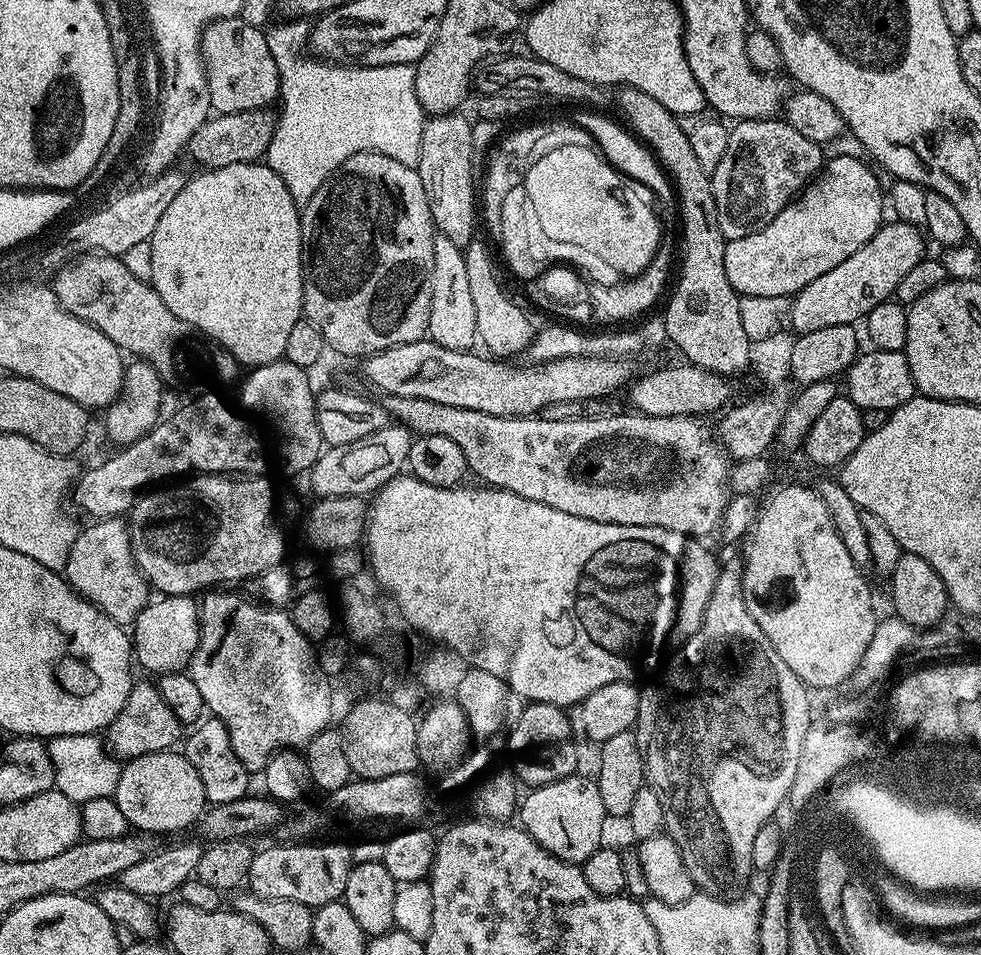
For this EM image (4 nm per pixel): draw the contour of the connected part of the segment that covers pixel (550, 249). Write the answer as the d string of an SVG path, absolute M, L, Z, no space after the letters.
M524 184L514 186L514 189L506 194L505 201L502 202L498 231L500 231L500 246L504 262L521 282L541 276L548 268L555 267L557 263L575 266L593 283L598 282L604 290L614 287L622 279L620 272L616 271L614 266L610 266L598 254L593 254L586 247L578 246L577 243L558 242L557 239L550 238L539 225L534 202L531 201L530 194L526 193Z

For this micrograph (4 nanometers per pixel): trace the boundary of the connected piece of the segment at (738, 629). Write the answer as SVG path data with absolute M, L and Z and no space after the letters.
M728 552L718 564L716 589L708 603L708 610L704 614L704 621L689 640L684 641L679 648L671 653L670 659L659 669L660 677L640 694L638 718L636 719L635 734L640 751L644 754L644 779L647 787L653 788L658 794L658 802L662 802L662 818L664 819L663 831L676 843L682 854L682 862L686 862L686 870L690 870L690 878L695 882L697 889L707 892L709 896L723 897L725 894L735 893L743 889L748 875L754 872L751 858L751 846L754 845L755 835L764 824L773 819L780 803L789 799L789 792L794 782L794 769L796 768L797 755L801 753L802 740L806 738L807 727L814 719L812 704L808 701L809 689L778 658L778 650L770 646L770 638L762 634L762 626L754 622L754 614L746 610L744 601L744 560L736 552Z

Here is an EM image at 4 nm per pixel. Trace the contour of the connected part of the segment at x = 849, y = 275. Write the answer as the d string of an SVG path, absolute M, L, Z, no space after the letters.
M896 218L892 222L893 224L891 222L881 224L874 238L866 242L866 246L858 246L858 250L854 250L854 254L846 258L846 262L838 262L834 270L826 270L822 278L814 278L810 286L806 286L801 292L791 297L788 320L790 327L792 326L794 330L793 333L823 330L826 326L855 325L856 320L863 321L867 318L870 310L874 310L874 306L878 306L883 300L893 299L898 282L902 282L902 278L906 278L906 274L910 274L910 270L914 270L914 266L918 266L918 262L925 259L924 240L926 242L926 236L919 227L907 224L905 221Z

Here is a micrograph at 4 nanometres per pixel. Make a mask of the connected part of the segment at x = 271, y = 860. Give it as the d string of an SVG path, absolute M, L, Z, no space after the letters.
M283 842L272 844L255 853L250 862L247 887L262 898L286 898L286 902L302 902L310 909L335 904L346 890L346 878L352 869L352 848L344 844L317 842Z

